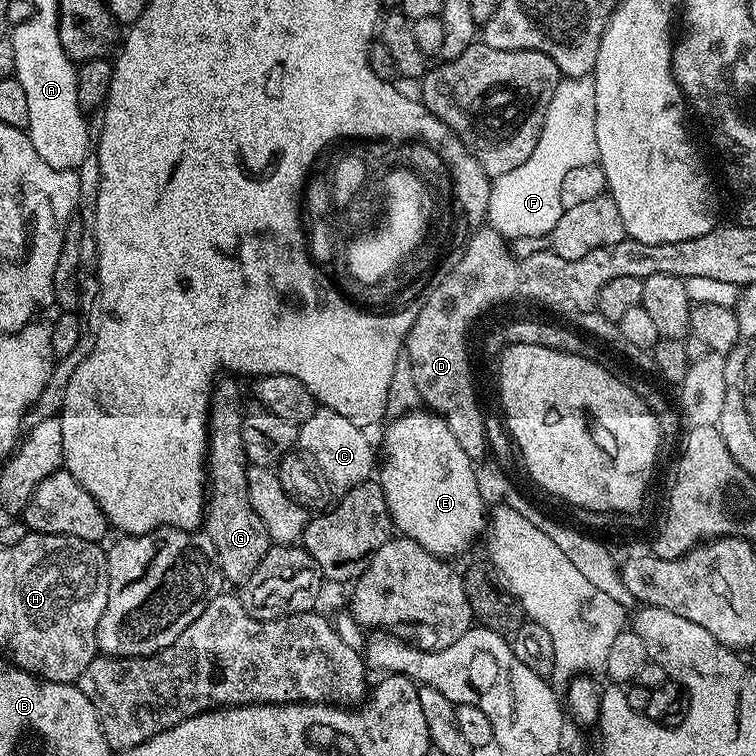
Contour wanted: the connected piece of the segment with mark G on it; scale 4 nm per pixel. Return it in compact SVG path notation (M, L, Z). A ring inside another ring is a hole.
M220 378L213 383L212 386L212 399L208 405L208 454L206 457L206 515L202 525L203 531L208 533L208 537L214 542L214 550L218 550L218 566L222 570L225 581L229 585L236 584L235 586L242 586L245 582L254 575L254 573L261 571L264 560L264 555L267 554L268 548L270 549L270 541L266 534L266 526L262 526L262 518L258 518L258 514L254 514L254 508L250 506L248 498L248 470L249 462L244 453L242 446L242 418L244 417L246 408L245 405L240 405L240 388L235 384L237 381L232 378Z

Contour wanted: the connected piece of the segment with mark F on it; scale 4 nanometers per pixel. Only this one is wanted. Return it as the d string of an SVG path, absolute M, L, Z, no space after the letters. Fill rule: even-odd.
M586 76L561 79L558 90L554 90L554 98L550 98L542 134L530 158L526 158L522 166L510 170L510 174L492 180L486 220L499 236L512 242L551 237L562 211L560 187L562 178L566 178L566 170L599 161L595 121L594 79Z

